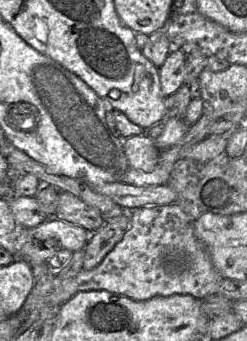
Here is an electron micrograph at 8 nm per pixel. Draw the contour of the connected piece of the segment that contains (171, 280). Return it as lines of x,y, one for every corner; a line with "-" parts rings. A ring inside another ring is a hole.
178,204
142,207
127,212
130,216
128,230
100,264
63,280
55,276
56,270
47,267
16,314
21,314
25,321
35,309
61,306
78,292
91,290
107,290
134,300
171,295
202,299
218,294
223,280
230,279
217,271
208,249
196,236
194,220

